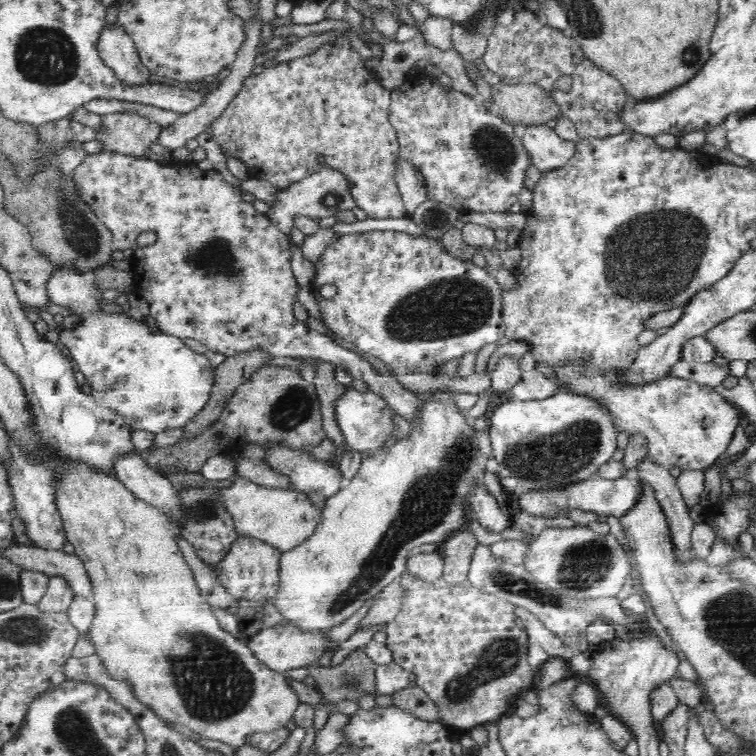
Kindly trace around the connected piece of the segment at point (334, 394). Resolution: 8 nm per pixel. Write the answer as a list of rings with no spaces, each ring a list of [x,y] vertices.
[[[321,361],[315,371],[313,383],[320,401],[322,424],[327,437],[337,446],[349,449],[345,443],[343,432],[336,418],[337,400],[350,390],[350,386],[338,382],[335,377],[336,366],[331,362]]]

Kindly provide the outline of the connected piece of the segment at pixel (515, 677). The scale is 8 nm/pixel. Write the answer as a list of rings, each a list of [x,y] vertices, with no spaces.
[[[407,570],[398,579],[404,585],[406,594],[398,616],[385,624],[384,631],[387,634],[385,644],[392,651],[394,663],[399,664],[410,673],[416,674],[418,687],[426,692],[426,695],[440,710],[439,721],[446,725],[454,726],[454,728],[461,728],[467,732],[474,727],[485,726],[488,723],[497,723],[503,716],[512,714],[514,708],[516,708],[516,700],[524,697],[528,692],[533,692],[534,680],[536,680],[536,674],[532,671],[528,658],[530,643],[527,632],[516,626],[517,616],[515,615],[515,606],[498,597],[498,595],[493,595],[476,588],[468,580],[455,585],[444,582],[443,578],[433,583],[426,583],[412,576]]]

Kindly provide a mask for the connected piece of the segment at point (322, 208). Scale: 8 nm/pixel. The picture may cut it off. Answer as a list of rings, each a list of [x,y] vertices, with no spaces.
[[[324,167],[298,182],[292,183],[289,188],[279,190],[275,202],[266,216],[280,232],[290,235],[295,227],[296,216],[309,217],[327,223],[335,218],[337,212],[352,211],[357,206],[354,195],[350,193],[347,176],[341,170]]]

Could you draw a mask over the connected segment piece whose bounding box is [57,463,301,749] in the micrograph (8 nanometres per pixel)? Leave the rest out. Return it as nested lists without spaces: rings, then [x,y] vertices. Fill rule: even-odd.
[[[82,463],[74,465],[64,465],[60,470],[60,480],[57,482],[57,507],[63,520],[64,530],[67,540],[74,545],[75,555],[82,559],[86,569],[90,587],[92,587],[92,597],[95,604],[94,618],[86,634],[95,647],[95,654],[102,660],[102,665],[106,668],[109,676],[119,682],[127,682],[133,688],[134,697],[140,700],[150,711],[154,712],[163,721],[166,721],[179,730],[188,732],[197,739],[218,740],[233,749],[240,749],[244,744],[248,744],[248,738],[256,732],[273,732],[293,719],[295,711],[301,704],[298,701],[296,692],[288,685],[283,673],[271,670],[258,657],[254,656],[250,647],[240,639],[234,638],[232,634],[224,631],[216,619],[214,608],[208,604],[199,591],[199,586],[195,581],[195,576],[186,559],[180,552],[180,547],[176,542],[176,534],[172,523],[168,517],[143,500],[140,500],[126,485],[115,476],[107,476],[102,472],[95,472]]]

